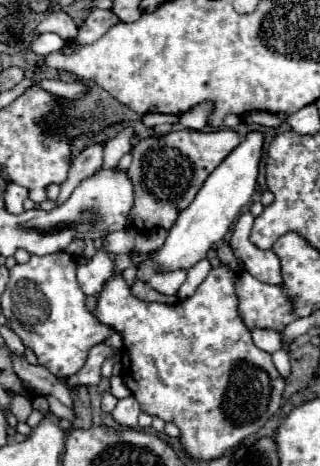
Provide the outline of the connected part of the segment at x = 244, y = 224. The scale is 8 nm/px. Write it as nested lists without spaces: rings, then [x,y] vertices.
[[[243,213],[239,217],[239,221],[235,223],[235,229],[231,235],[235,255],[243,261],[245,271],[249,271],[259,281],[269,283],[269,285],[283,285],[279,257],[275,255],[273,249],[263,251],[251,243],[251,239],[249,239],[251,227],[253,227],[253,215]]]

